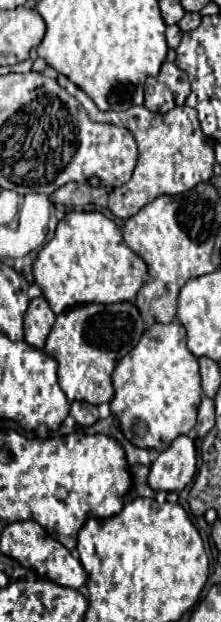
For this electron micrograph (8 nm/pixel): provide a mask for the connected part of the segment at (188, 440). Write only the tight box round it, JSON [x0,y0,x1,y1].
[149,436,197,492]

